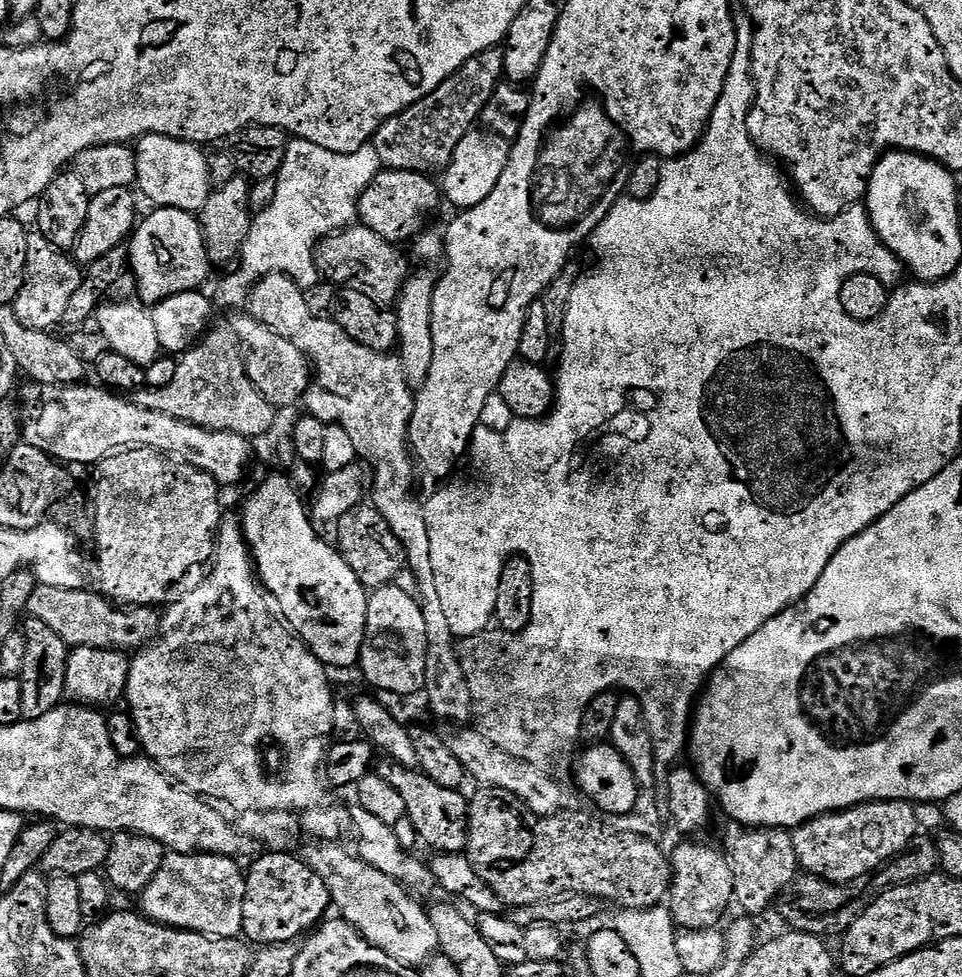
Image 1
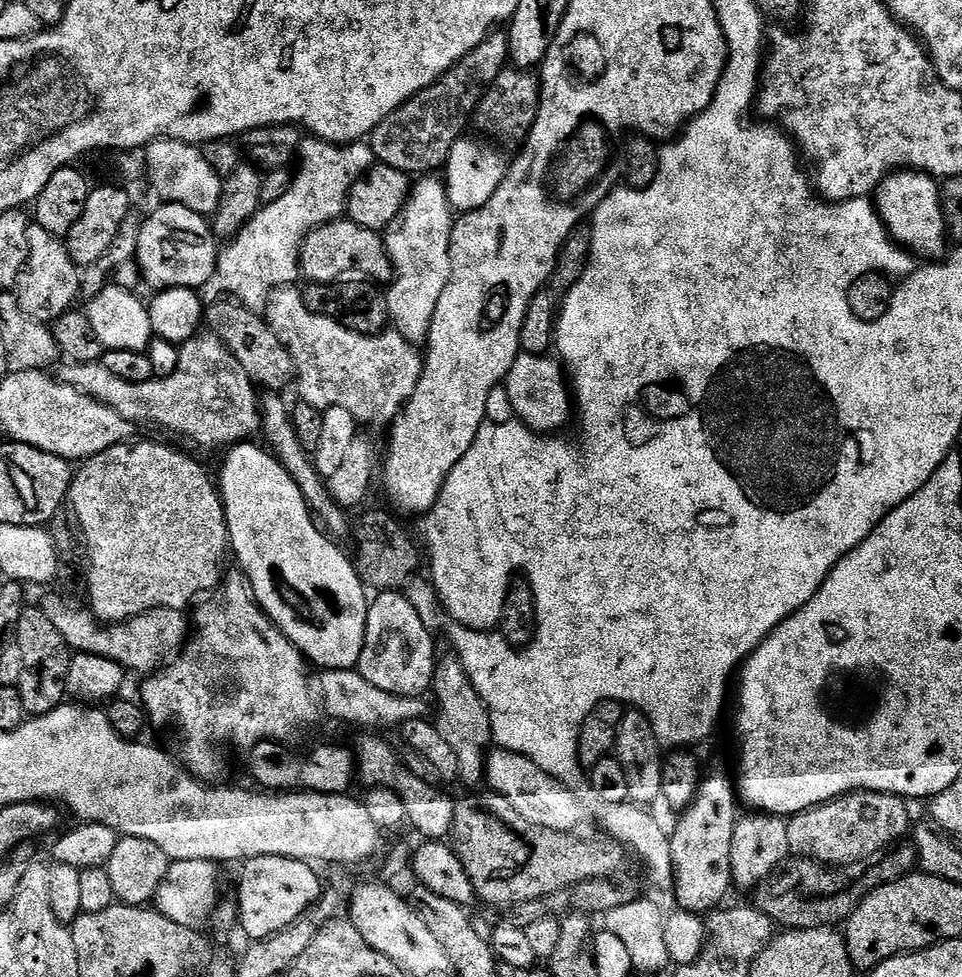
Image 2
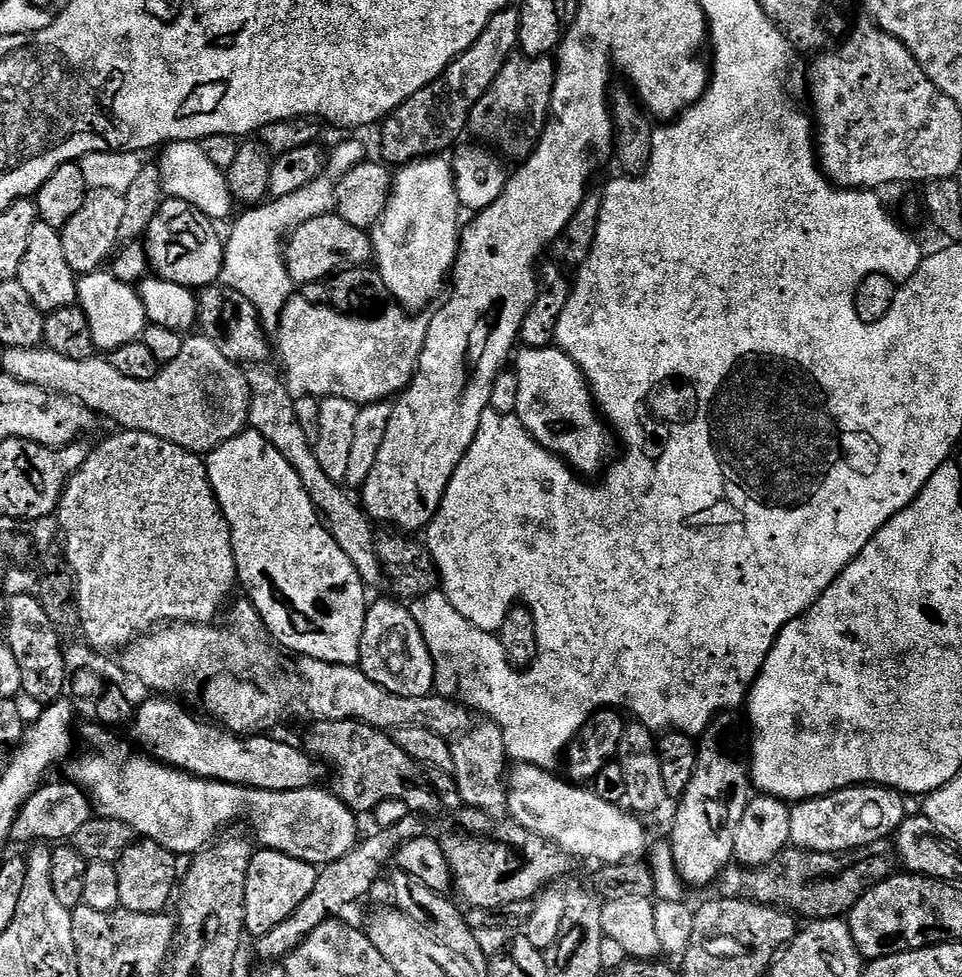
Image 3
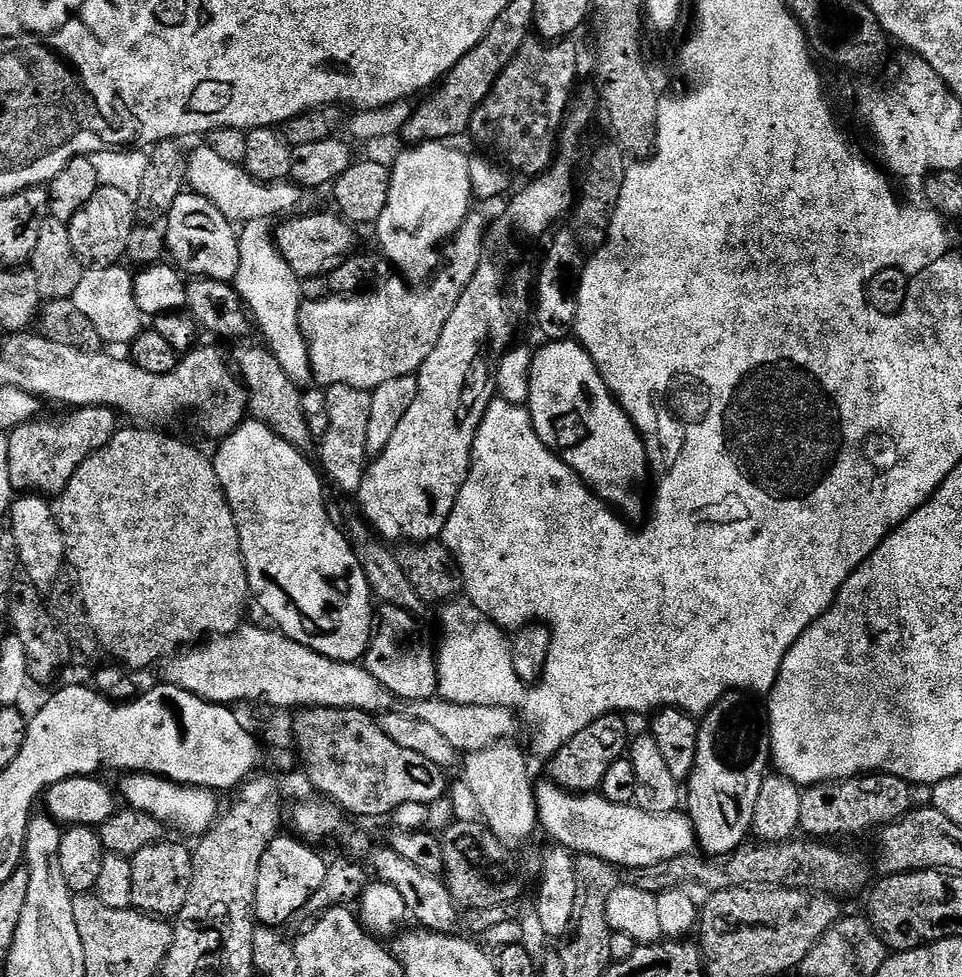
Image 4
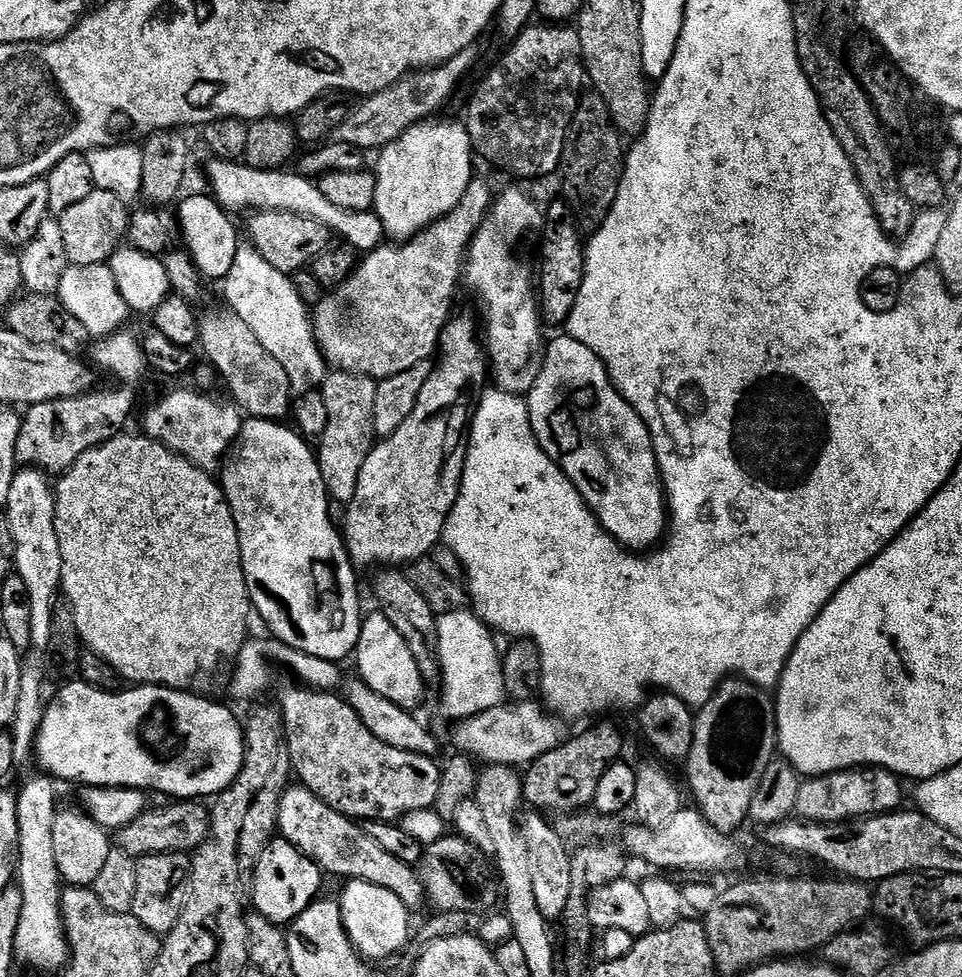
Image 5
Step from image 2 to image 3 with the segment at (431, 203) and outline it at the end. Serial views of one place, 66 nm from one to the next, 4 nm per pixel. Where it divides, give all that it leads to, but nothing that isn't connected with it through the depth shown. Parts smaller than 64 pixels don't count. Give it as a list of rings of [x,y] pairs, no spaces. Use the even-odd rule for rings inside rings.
[[[433,154],[403,165],[397,171],[400,173],[397,176],[395,173],[391,181],[386,210],[370,229],[375,267],[384,280],[385,289],[396,288],[397,294],[400,295],[399,303],[404,306],[430,303],[439,294],[444,279],[447,276],[449,279],[460,251],[462,205],[458,198],[453,165],[449,161],[447,164],[444,158],[443,155]]]

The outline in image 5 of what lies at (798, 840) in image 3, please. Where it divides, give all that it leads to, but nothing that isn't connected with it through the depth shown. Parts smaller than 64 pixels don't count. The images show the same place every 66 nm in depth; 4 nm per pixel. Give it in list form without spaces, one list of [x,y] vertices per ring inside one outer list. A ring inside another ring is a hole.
[[[865,766],[831,772],[825,776],[805,779],[798,790],[795,815],[814,824],[843,824],[861,818],[894,812],[904,800],[901,777],[884,768]]]

